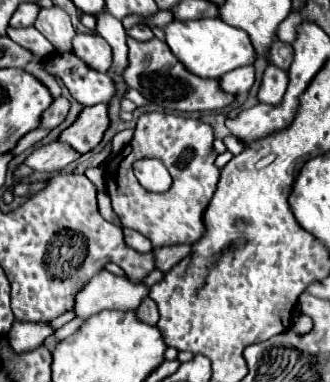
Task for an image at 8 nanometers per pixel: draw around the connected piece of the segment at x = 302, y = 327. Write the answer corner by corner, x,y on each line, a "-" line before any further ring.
299,315
299,317
293,319
291,329
293,329
295,333
309,333
309,331
311,331
311,319
309,319
307,315

